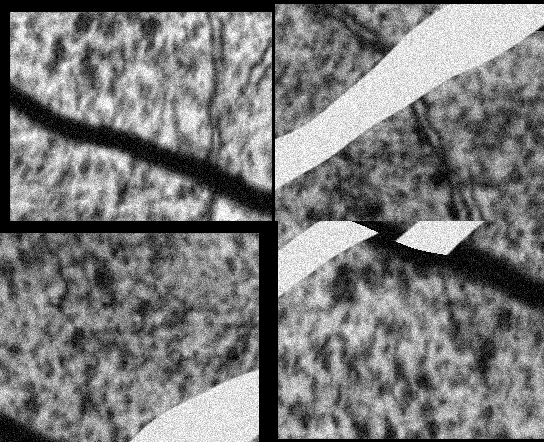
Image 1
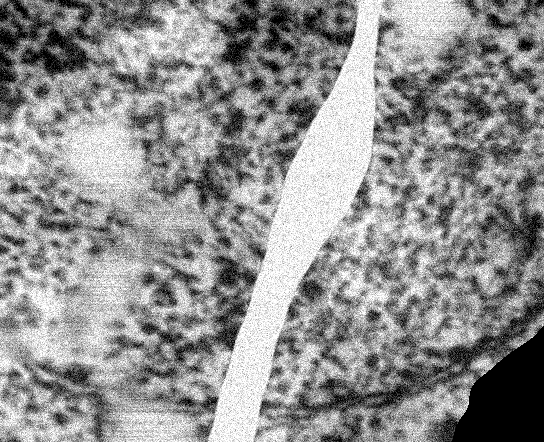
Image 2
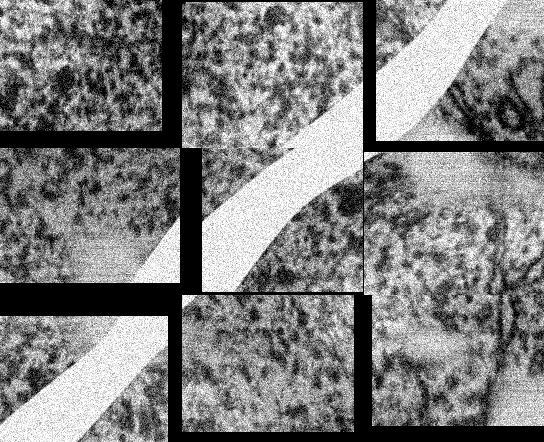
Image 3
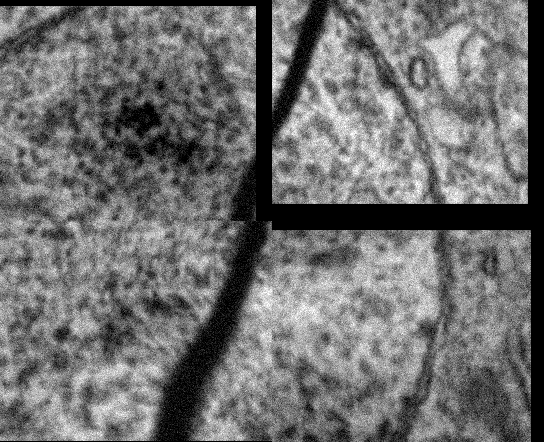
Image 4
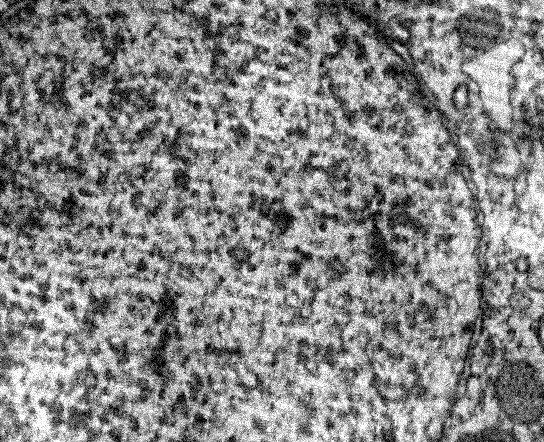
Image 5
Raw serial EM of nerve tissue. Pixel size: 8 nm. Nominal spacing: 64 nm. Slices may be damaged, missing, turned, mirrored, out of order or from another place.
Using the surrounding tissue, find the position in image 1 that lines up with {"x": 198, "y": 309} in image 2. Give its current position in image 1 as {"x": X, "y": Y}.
{"x": 131, "y": 93}

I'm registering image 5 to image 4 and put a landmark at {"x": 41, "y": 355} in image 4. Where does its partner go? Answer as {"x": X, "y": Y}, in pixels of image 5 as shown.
{"x": 19, "y": 349}

